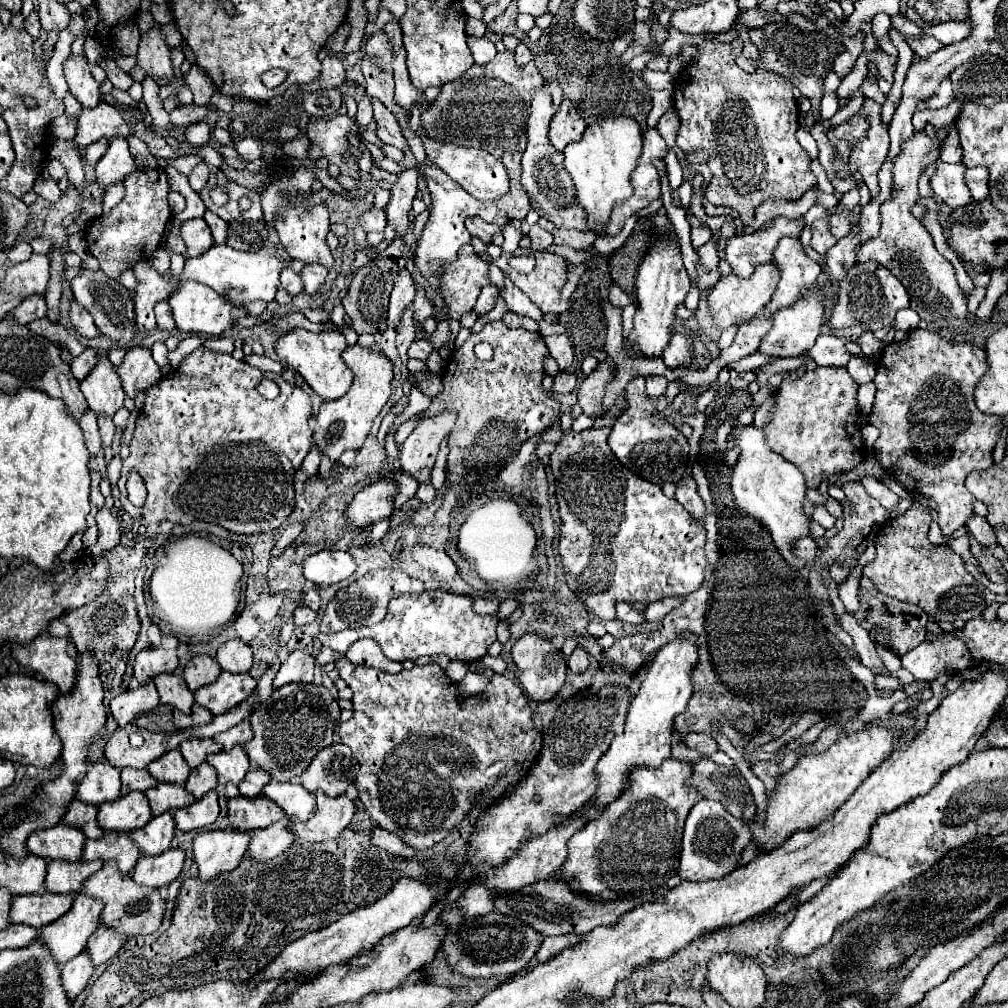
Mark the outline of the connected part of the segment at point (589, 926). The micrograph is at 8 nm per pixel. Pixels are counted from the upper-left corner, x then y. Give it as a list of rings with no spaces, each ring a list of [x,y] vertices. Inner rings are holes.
[[[551,878],[549,882],[537,882],[535,886],[531,886],[531,892],[521,890],[521,892],[505,892],[495,896],[495,912],[519,918],[521,922],[541,932],[543,936],[569,934],[569,932],[587,934],[597,926],[613,924],[621,914],[633,908],[635,908],[635,902],[631,900],[615,900],[613,904],[593,904],[591,900],[585,900],[581,896],[573,896],[573,890],[567,884]]]

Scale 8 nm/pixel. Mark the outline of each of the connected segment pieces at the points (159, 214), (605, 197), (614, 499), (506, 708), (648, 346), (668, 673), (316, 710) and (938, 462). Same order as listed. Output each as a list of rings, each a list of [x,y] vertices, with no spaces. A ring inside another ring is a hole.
[[[137,170],[133,176],[127,176],[123,186],[123,200],[105,220],[91,222],[85,234],[89,252],[99,260],[101,270],[113,280],[119,280],[121,272],[129,270],[137,260],[147,260],[151,256],[151,252],[161,244],[165,226],[171,218],[171,208],[167,204],[169,184],[163,170]]]
[[[615,116],[589,126],[579,142],[573,142],[565,148],[563,164],[573,178],[577,202],[585,208],[589,226],[605,226],[617,202],[625,202],[633,196],[631,176],[637,168],[641,146],[643,136],[637,122],[629,116]]]
[[[591,428],[561,438],[551,454],[551,470],[557,482],[557,502],[561,514],[559,554],[563,570],[571,580],[569,588],[585,602],[585,608],[601,620],[615,618],[615,602],[651,604],[667,596],[687,596],[703,582],[705,526],[695,520],[675,498],[663,494],[659,484],[635,476],[611,452],[607,444],[611,428]]]
[[[345,656],[343,658],[337,658],[335,660],[335,668],[339,672],[339,676],[347,682],[347,686],[353,690],[353,718],[349,722],[341,722],[339,724],[339,738],[343,744],[347,744],[355,758],[359,760],[359,774],[357,774],[357,790],[359,790],[359,798],[361,802],[365,804],[365,810],[367,814],[387,832],[393,832],[397,834],[405,844],[417,848],[417,850],[425,850],[425,848],[431,848],[433,844],[441,842],[449,830],[461,822],[465,818],[465,814],[471,810],[477,794],[485,788],[485,786],[491,786],[495,784],[511,766],[515,766],[517,762],[525,762],[525,758],[531,754],[531,748],[533,748],[533,742],[537,738],[537,730],[535,730],[535,724],[533,724],[533,712],[529,708],[529,700],[523,696],[521,688],[515,686],[511,680],[507,680],[503,674],[495,674],[491,684],[487,686],[487,690],[483,694],[487,694],[487,698],[481,698],[481,696],[472,696],[465,699],[462,702],[457,698],[457,686],[445,676],[445,672],[439,668],[439,666],[413,666],[411,670],[403,670],[399,674],[389,674],[389,672],[383,672],[383,670],[377,670],[377,668],[365,668],[365,666],[353,666]]]
[[[667,214],[649,216],[653,222],[655,242],[645,254],[639,270],[637,270],[637,314],[633,318],[633,330],[625,338],[625,350],[631,350],[635,356],[645,358],[661,358],[663,350],[669,346],[669,340],[673,338],[675,328],[675,310],[683,304],[685,294],[689,290],[689,278],[683,268],[683,256],[679,246],[679,236],[675,232],[675,226],[667,218]]]
[[[685,632],[685,636],[679,636],[677,640],[665,644],[661,652],[653,658],[653,662],[647,666],[647,672],[643,676],[641,688],[629,702],[625,732],[613,736],[613,742],[605,756],[597,764],[597,790],[591,796],[589,802],[581,806],[571,816],[583,816],[587,822],[595,820],[627,786],[629,786],[629,774],[635,768],[659,768],[667,758],[671,758],[671,734],[675,716],[681,714],[691,698],[691,670],[697,664],[697,646],[693,636]]]
[[[289,684],[273,692],[269,700],[259,704],[251,712],[251,728],[255,736],[243,748],[249,756],[251,766],[263,768],[271,776],[271,780],[299,782],[299,776],[311,764],[315,754],[321,748],[333,744],[333,732],[337,722],[339,722],[339,704],[327,688],[315,684]],[[285,728],[303,728],[303,730],[285,730]]]
[[[921,328],[907,332],[903,342],[885,346],[877,362],[877,376],[873,380],[877,394],[869,416],[869,422],[879,430],[875,442],[877,460],[907,492],[917,492],[937,504],[937,524],[945,536],[951,536],[973,516],[973,504],[977,498],[965,488],[965,478],[969,472],[983,472],[993,464],[991,452],[1003,428],[1001,416],[983,414],[975,406],[973,394],[987,370],[989,364],[983,348],[973,344],[951,344]]]

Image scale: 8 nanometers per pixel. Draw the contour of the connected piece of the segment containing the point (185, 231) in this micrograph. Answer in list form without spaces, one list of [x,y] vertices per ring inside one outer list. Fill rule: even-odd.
[[[191,218],[183,222],[181,238],[187,246],[187,256],[201,256],[213,246],[211,230],[203,218]]]

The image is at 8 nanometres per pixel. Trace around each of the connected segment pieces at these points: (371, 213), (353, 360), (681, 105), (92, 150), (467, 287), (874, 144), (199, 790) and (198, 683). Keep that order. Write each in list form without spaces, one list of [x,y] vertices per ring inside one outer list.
[[[367,210],[361,218],[359,218],[359,224],[365,232],[383,232],[385,226],[387,226],[387,220],[385,220],[385,212],[383,210]]]
[[[351,346],[345,348],[343,360],[347,368],[353,374],[353,384],[349,392],[337,400],[327,400],[321,404],[321,410],[317,414],[317,430],[313,434],[313,444],[319,448],[323,456],[329,456],[333,462],[341,458],[345,450],[357,450],[363,446],[373,420],[389,400],[391,392],[391,380],[393,380],[393,370],[391,370],[391,360],[383,354],[373,354],[363,350],[361,346]]]
[[[705,40],[699,44],[699,52],[699,60],[687,64],[675,80],[673,106],[681,118],[677,146],[685,154],[693,154],[697,150],[709,152],[707,166],[713,178],[705,198],[715,206],[725,206],[737,212],[743,224],[753,224],[755,212],[765,200],[781,198],[785,202],[793,202],[801,198],[813,184],[817,184],[815,174],[809,170],[811,160],[795,136],[799,130],[799,108],[791,94],[793,84],[773,72],[743,72],[731,56],[731,44]]]
[[[101,138],[99,142],[89,144],[89,146],[83,150],[83,160],[85,160],[85,164],[87,164],[87,166],[95,166],[97,160],[103,156],[103,152],[105,152],[107,148],[109,148],[109,140],[105,140],[105,138]]]
[[[465,244],[459,252],[457,262],[447,264],[441,276],[443,300],[449,304],[451,320],[461,320],[463,314],[475,308],[481,288],[489,282],[489,266],[483,262],[471,244]]]
[[[867,98],[863,108],[865,108],[865,112],[869,112],[871,130],[865,140],[855,144],[853,150],[861,150],[861,154],[853,152],[851,160],[857,162],[857,166],[861,166],[861,174],[865,178],[865,184],[871,190],[871,196],[875,196],[879,190],[877,172],[889,152],[889,134],[887,134],[887,126],[881,122],[881,104]]]
[[[201,764],[201,768],[191,770],[189,780],[185,782],[185,790],[195,796],[195,800],[201,800],[209,790],[215,790],[217,786],[217,772],[215,768],[209,768],[209,764]]]
[[[207,654],[193,656],[183,670],[183,678],[191,692],[199,690],[205,684],[213,684],[219,674],[221,674],[221,666],[217,664],[215,658],[207,656]]]

